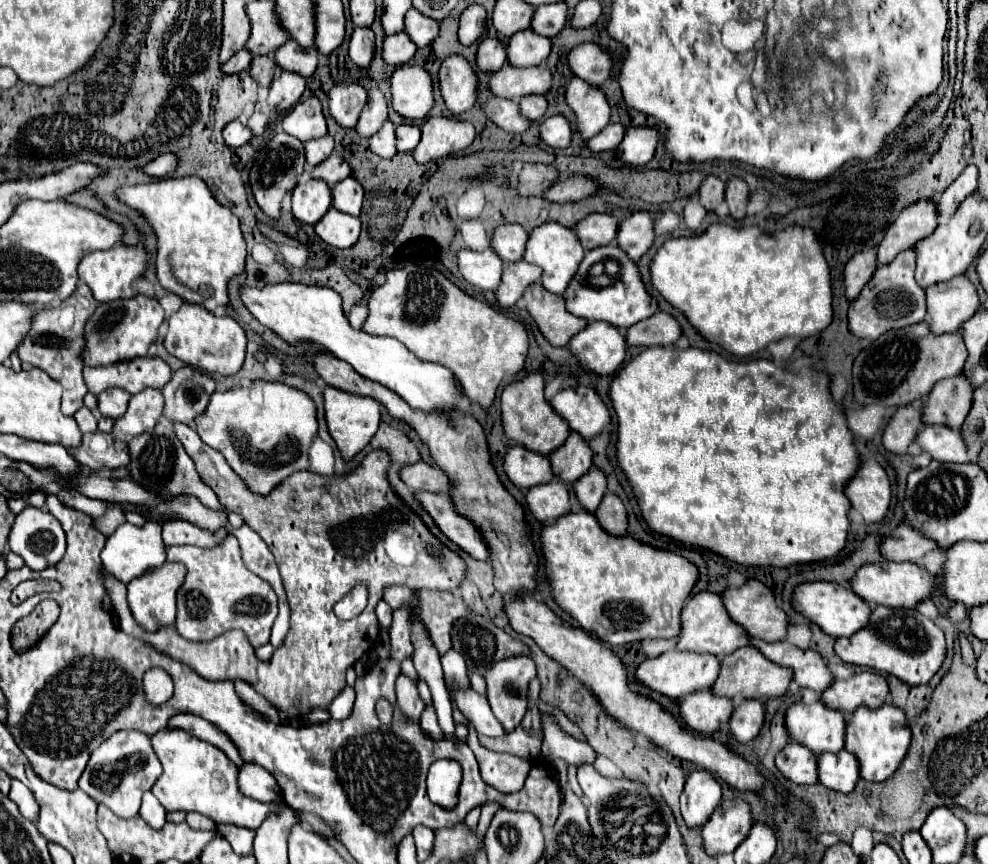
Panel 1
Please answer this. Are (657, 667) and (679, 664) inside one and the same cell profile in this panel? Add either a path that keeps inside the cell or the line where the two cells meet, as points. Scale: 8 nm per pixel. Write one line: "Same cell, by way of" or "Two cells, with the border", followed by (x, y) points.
Same cell, by way of (668, 666)

